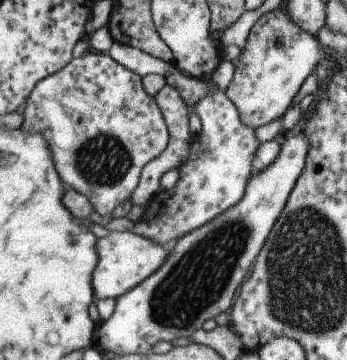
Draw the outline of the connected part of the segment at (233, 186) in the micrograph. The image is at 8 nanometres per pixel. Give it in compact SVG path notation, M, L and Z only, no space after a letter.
M224 92L203 95L194 102L192 109L200 120L201 129L190 142L189 156L175 168L179 174L175 186L153 194L147 204L157 205L157 212L151 217L147 207L129 231L135 236L153 240L163 248L168 248L175 238L199 228L241 200L245 184L252 174L253 154L260 144L253 129L241 124L235 107Z

